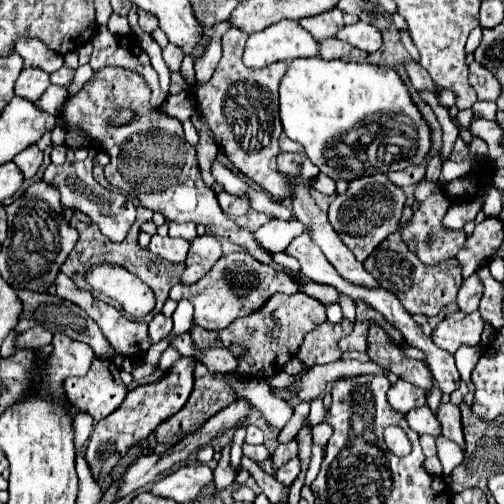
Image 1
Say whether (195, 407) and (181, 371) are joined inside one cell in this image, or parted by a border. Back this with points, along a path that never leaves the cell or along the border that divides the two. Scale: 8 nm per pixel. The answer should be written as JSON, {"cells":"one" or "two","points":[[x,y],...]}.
{"cells":"two","points":[[155,431],[162,422],[169,420],[176,412],[179,412],[188,401],[194,383],[195,364],[193,359]]}

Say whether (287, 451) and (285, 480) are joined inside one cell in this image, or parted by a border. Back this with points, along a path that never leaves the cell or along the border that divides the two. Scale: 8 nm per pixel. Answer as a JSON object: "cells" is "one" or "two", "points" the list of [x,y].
{"cells":"two","points":[[276,472],[284,464],[286,464],[288,460],[297,457]]}

